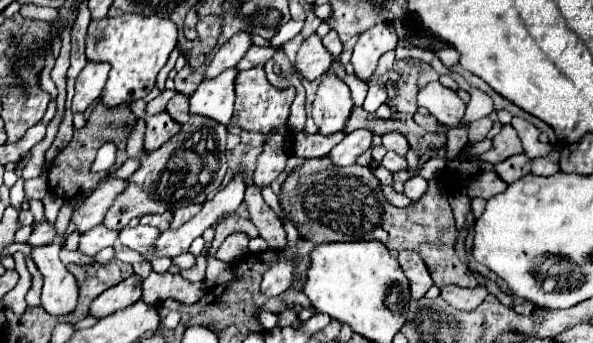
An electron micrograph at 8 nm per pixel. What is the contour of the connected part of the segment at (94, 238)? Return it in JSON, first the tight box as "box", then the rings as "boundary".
{"box":[78,224,118,256],"boundary":[[[98,224],[94,230],[90,230],[90,232],[86,232],[86,234],[80,236],[78,252],[84,254],[84,256],[96,256],[102,248],[112,246],[116,238],[118,238],[118,232],[106,230],[106,226]]]}

